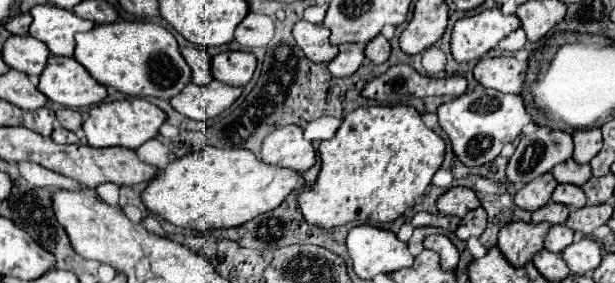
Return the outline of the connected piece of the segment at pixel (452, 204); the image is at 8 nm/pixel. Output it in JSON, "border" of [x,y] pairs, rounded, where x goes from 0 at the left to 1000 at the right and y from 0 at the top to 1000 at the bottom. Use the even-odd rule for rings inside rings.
{"border":[[[740,657],[740,664],[730,664],[711,707],[711,735],[714,735],[714,756],[720,756],[720,763],[753,770],[759,749],[779,735],[779,700],[772,693],[772,678],[766,664]]]}

